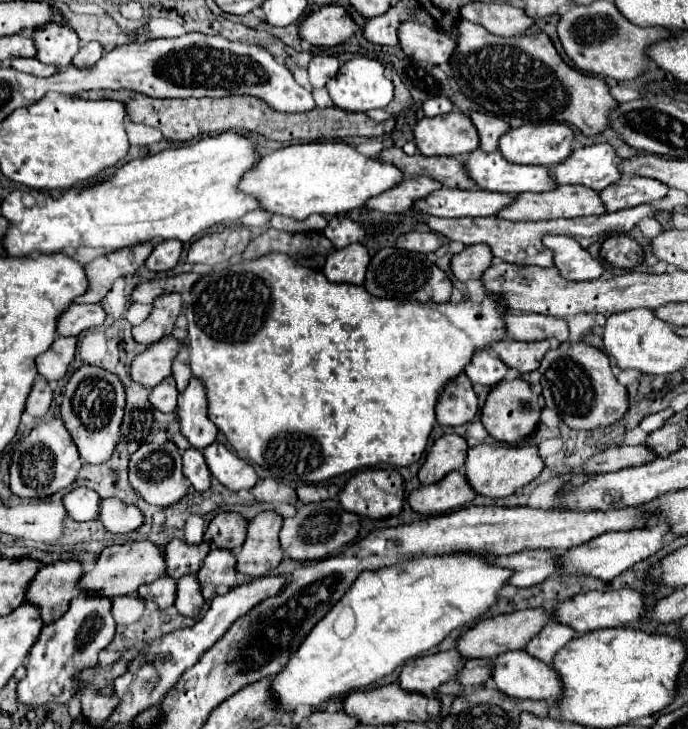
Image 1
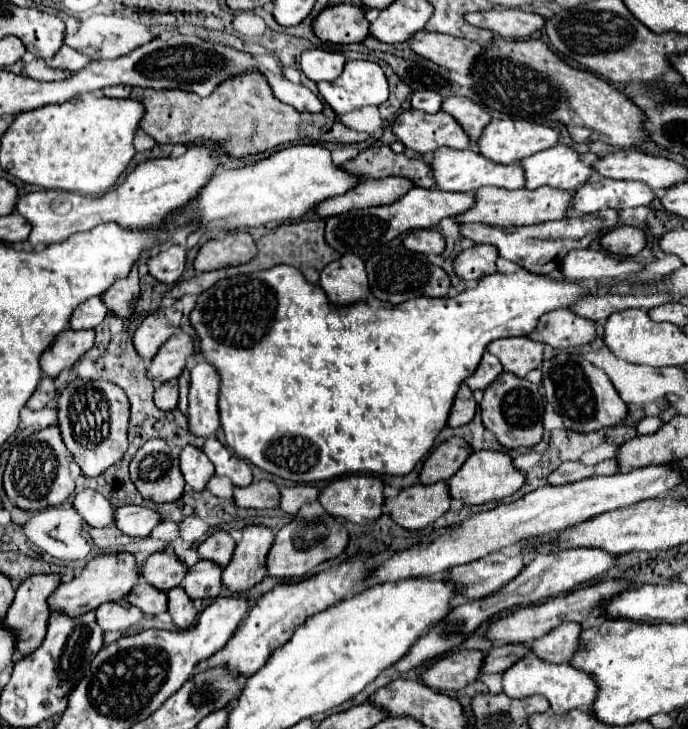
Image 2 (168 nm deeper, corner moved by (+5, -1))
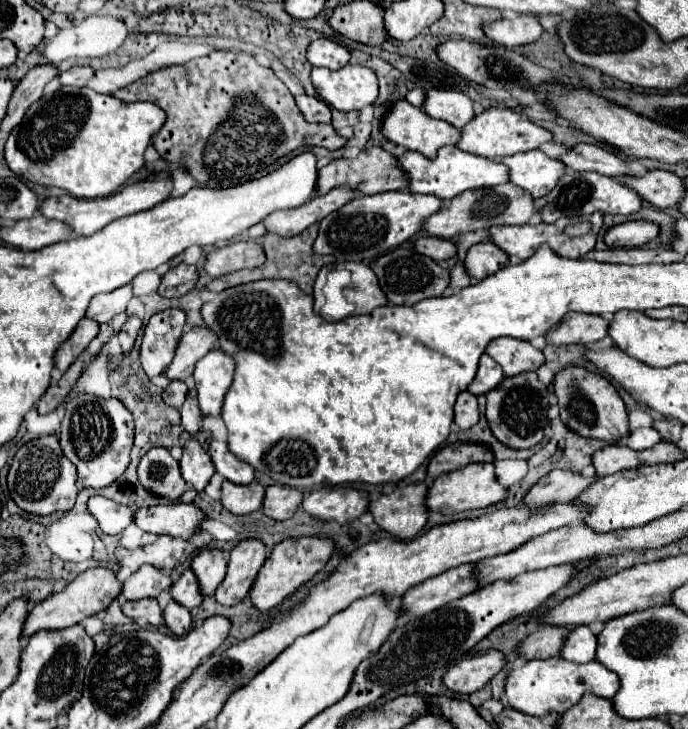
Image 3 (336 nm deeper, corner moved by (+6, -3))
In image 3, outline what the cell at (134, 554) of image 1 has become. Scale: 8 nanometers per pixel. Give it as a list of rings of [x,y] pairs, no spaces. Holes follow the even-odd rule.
[[[97,566],[97,568],[85,570],[63,592],[55,592],[31,608],[31,612],[25,620],[23,636],[31,636],[37,630],[59,630],[59,628],[69,628],[73,624],[79,624],[83,618],[105,610],[121,594],[121,586],[123,584],[117,580],[115,572],[109,568]]]

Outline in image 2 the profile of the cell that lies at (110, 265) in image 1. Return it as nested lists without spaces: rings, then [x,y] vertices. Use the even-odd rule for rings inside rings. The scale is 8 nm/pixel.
[[[138,266],[132,268],[128,278],[118,280],[114,286],[108,288],[106,294],[102,294],[102,300],[106,302],[108,310],[122,320],[130,320],[130,316],[134,314],[134,306],[136,306],[138,298],[140,298]]]

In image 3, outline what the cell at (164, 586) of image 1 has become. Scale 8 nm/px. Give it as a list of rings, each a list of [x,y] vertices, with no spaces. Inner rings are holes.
[[[143,598],[143,600],[127,600],[123,604],[123,614],[133,620],[145,620],[147,624],[159,626],[163,622],[163,610],[157,600]]]

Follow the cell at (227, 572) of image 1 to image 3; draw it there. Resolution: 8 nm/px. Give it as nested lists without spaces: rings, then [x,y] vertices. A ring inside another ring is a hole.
[[[185,570],[181,574],[181,578],[171,586],[171,596],[173,596],[173,600],[181,602],[189,610],[201,606],[203,592],[197,584],[197,576],[193,574],[193,570]]]

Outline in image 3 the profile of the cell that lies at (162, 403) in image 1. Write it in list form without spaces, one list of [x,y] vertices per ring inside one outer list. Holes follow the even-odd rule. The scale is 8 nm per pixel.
[[[175,380],[175,382],[171,382],[165,390],[163,390],[163,402],[167,404],[167,406],[173,406],[173,408],[181,408],[183,406],[183,402],[185,402],[185,396],[187,396],[187,386],[185,386],[185,382],[179,382],[179,380]]]

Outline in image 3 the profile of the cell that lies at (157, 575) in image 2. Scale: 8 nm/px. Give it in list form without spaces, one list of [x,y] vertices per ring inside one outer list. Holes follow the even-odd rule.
[[[145,564],[137,572],[133,572],[125,582],[123,582],[123,596],[127,600],[139,600],[139,598],[157,598],[161,590],[169,588],[173,580],[163,574],[159,568]]]

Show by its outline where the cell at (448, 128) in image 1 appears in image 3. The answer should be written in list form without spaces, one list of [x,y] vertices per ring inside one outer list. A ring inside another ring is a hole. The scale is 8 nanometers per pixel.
[[[399,100],[391,106],[391,110],[387,112],[385,120],[383,120],[383,126],[381,126],[381,132],[387,140],[395,142],[395,144],[401,144],[405,146],[407,150],[415,150],[415,152],[421,152],[425,154],[427,158],[435,158],[437,150],[441,146],[453,146],[459,142],[461,138],[461,132],[451,126],[449,122],[445,120],[437,120],[437,118],[431,118],[429,114],[425,114],[425,110],[421,108],[415,108],[415,106],[409,106],[407,100]]]

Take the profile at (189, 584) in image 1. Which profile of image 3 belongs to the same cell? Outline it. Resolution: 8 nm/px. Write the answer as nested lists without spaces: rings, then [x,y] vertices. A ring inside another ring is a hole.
[[[171,600],[167,604],[167,608],[163,610],[163,618],[165,618],[165,624],[169,626],[169,630],[177,636],[187,634],[189,628],[191,628],[191,622],[193,622],[189,610],[185,606],[181,606],[179,602],[175,602],[175,600]]]

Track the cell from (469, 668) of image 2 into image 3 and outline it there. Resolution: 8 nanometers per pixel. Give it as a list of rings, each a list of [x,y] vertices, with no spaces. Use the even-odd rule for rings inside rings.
[[[483,650],[457,662],[443,676],[443,684],[455,694],[471,694],[483,688],[505,664],[499,650]]]

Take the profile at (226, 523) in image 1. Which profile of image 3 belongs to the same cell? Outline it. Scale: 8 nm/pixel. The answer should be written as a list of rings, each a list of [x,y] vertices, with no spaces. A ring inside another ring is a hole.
[[[201,550],[193,562],[191,562],[193,572],[199,578],[199,586],[203,594],[213,594],[215,588],[223,582],[225,578],[225,570],[227,570],[227,562],[223,558],[223,550]]]

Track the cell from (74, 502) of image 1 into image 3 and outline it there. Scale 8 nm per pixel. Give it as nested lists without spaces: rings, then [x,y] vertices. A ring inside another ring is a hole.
[[[91,496],[87,502],[89,514],[97,520],[103,534],[119,534],[133,522],[133,510],[103,496]]]

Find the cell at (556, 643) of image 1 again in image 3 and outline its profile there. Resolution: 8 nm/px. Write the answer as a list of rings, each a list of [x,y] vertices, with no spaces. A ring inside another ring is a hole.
[[[575,626],[565,636],[559,654],[561,654],[561,658],[565,658],[569,662],[585,664],[595,658],[595,648],[597,648],[597,638],[589,630],[589,626]]]

